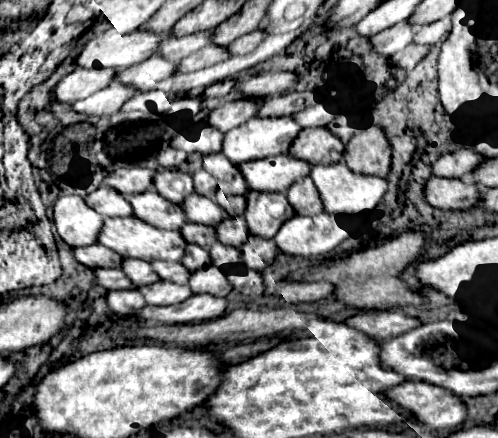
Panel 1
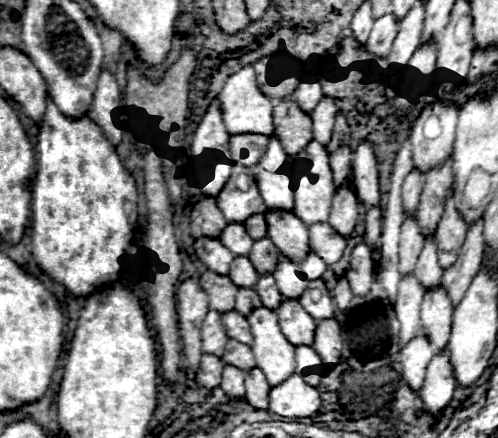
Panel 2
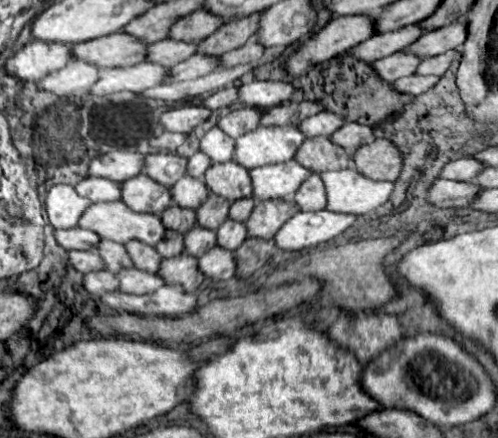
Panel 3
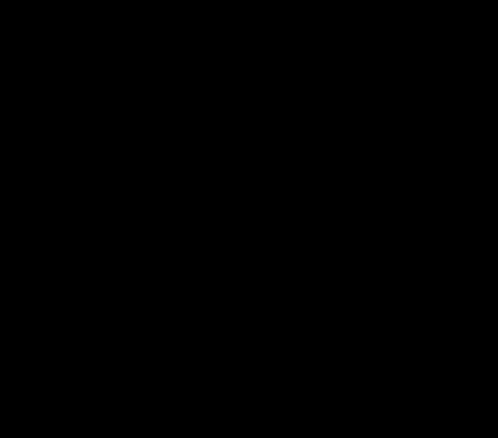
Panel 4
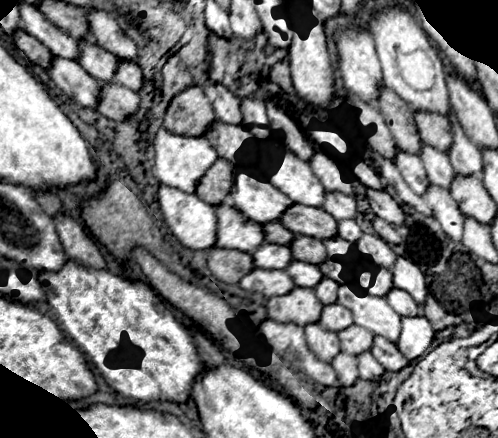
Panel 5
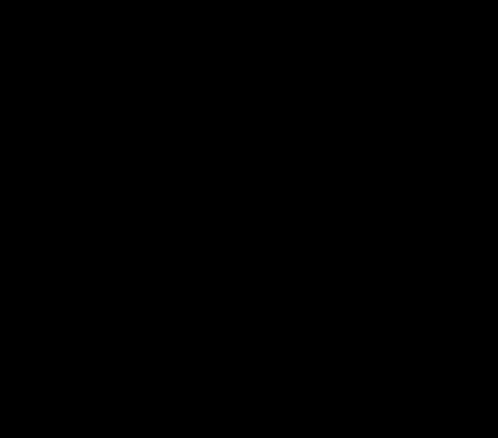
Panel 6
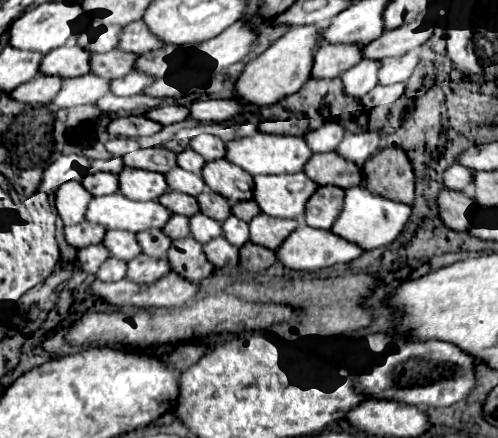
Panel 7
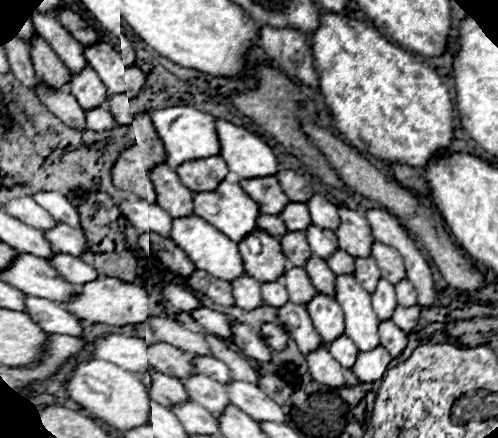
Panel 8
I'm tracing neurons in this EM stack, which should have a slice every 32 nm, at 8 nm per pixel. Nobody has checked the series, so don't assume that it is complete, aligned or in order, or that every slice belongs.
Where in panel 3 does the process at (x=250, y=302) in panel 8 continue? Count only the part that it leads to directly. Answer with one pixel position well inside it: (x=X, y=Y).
(x=219, y=147)

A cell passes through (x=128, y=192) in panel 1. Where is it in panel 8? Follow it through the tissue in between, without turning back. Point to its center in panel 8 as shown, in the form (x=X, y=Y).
(x=323, y=368)

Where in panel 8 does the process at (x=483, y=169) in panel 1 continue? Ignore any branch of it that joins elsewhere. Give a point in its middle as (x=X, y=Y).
(x=90, y=91)

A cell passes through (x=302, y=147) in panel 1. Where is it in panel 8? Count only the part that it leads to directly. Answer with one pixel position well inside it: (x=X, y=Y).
(x=174, y=197)

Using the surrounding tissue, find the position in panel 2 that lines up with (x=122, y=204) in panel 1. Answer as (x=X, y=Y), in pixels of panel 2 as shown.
(x=306, y=350)

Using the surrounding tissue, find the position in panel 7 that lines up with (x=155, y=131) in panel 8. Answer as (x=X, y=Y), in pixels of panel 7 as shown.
(x=388, y=200)

